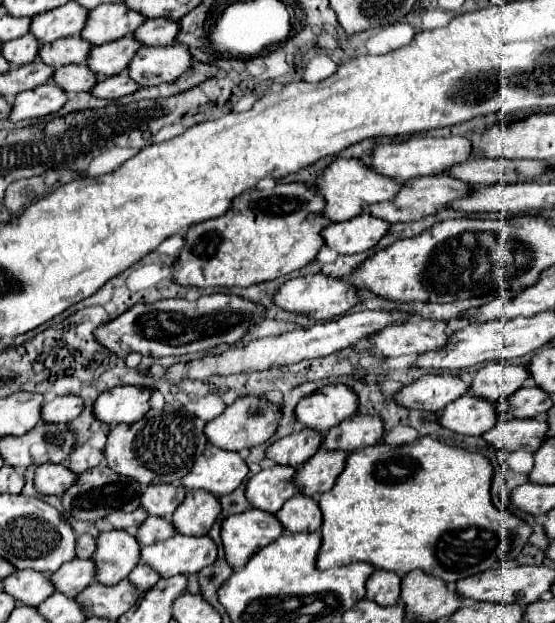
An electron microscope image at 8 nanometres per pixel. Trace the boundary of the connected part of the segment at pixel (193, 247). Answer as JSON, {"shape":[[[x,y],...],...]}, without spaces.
{"shape":[[[281,183],[269,191],[245,191],[243,195],[233,199],[233,205],[225,215],[189,229],[185,247],[179,257],[181,269],[173,275],[173,279],[179,285],[193,287],[249,287],[301,269],[313,263],[319,249],[325,245],[321,231],[331,221],[321,215],[323,209],[325,199],[321,199],[317,189],[307,183]]]}

